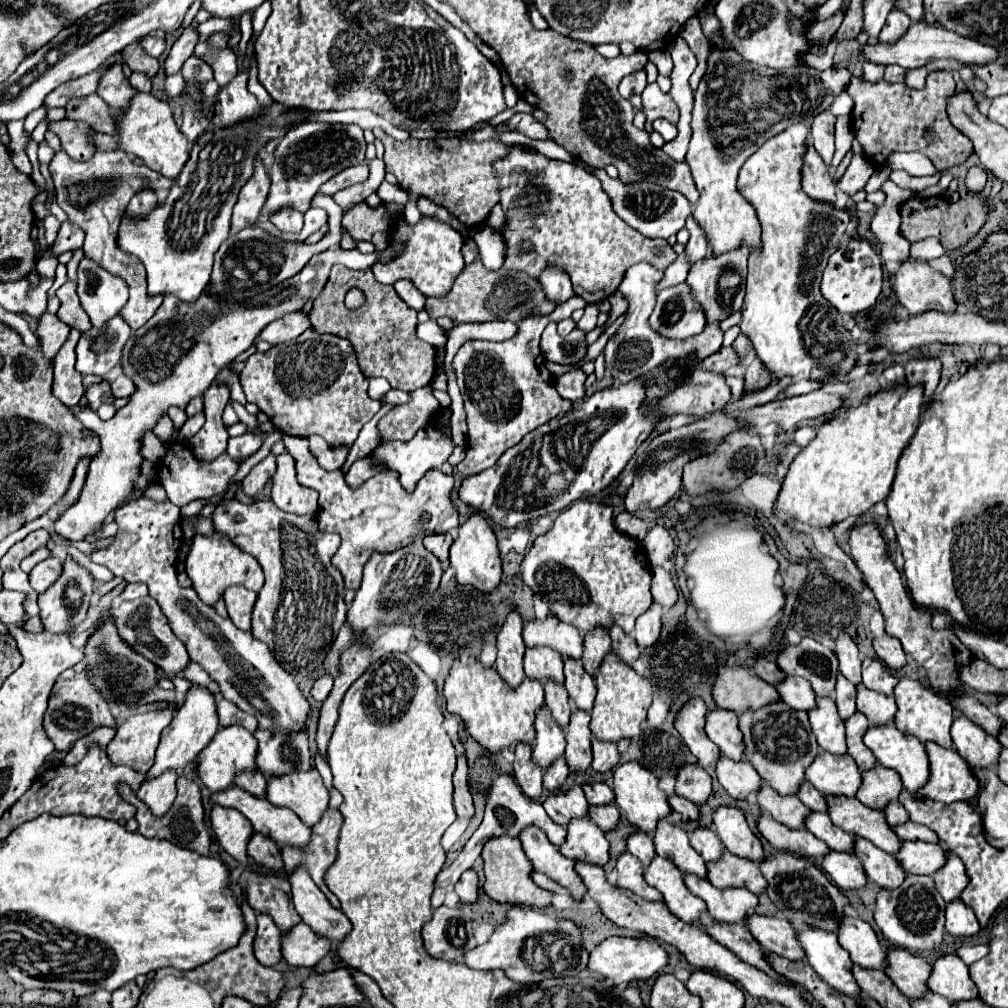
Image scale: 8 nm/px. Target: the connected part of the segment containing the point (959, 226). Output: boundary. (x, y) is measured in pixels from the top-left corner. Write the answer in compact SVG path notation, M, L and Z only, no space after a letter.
M942 196L910 198L910 200L906 200L906 204L900 206L900 214L902 214L900 234L908 242L920 242L924 238L934 236L934 238L940 240L940 244L946 250L958 250L978 234L978 230L986 222L988 212L990 212L990 208L988 208L986 200L980 198L980 196L960 198L958 202L950 202L948 198L942 198Z

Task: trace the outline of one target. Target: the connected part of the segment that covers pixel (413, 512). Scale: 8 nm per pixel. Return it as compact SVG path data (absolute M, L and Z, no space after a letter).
M284 434L282 442L286 450L296 458L298 482L320 492L320 530L336 532L342 538L338 552L332 556L332 564L336 564L336 568L344 574L346 588L360 588L364 560L368 560L372 552L394 552L394 548L404 548L404 544L412 544L412 540L422 540L426 534L448 532L450 528L458 526L458 510L450 498L456 480L442 474L440 470L428 472L412 494L404 492L398 480L398 472L382 472L366 480L362 486L350 488L344 480L342 470L328 472L320 468L318 460L310 452L308 438Z

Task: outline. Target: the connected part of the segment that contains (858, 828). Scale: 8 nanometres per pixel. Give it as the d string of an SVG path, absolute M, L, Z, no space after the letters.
M824 796L824 800L828 804L828 816L836 826L850 832L852 836L858 834L870 840L888 854L896 854L900 840L884 820L884 812L868 808L860 800L848 796Z

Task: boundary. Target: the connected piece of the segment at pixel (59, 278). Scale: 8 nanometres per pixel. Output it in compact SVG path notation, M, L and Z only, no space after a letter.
M59 263L55 271L54 286L50 288L48 296L52 296L52 294L54 294L62 284L66 284L66 282L68 282L68 276L66 276L66 264Z

